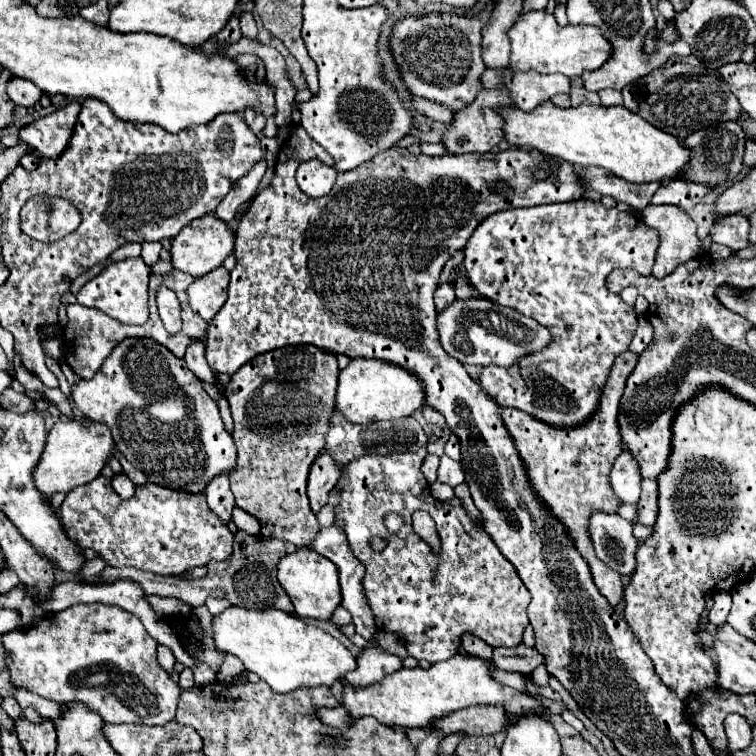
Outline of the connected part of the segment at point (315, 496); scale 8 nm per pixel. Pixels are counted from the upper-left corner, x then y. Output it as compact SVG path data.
M321 454L309 468L309 482L307 482L307 498L311 504L311 510L317 514L327 504L329 490L337 484L341 472L331 464L331 456Z

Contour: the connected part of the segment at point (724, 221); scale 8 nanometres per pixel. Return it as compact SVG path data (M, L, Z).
M733 214L733 216L725 216L719 218L713 226L711 226L711 238L717 244L725 244L729 246L733 252L743 250L749 246L749 220L741 214Z

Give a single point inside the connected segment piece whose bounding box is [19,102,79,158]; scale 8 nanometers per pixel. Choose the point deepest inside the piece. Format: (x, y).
(48, 135)

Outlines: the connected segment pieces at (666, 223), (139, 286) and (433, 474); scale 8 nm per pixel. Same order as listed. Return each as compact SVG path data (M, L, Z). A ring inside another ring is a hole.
M649 204L643 212L641 212L645 224L649 228L655 228L659 235L659 248L657 248L657 254L655 254L655 264L653 264L653 276L659 278L659 276L667 276L667 272L671 272L671 268L677 268L681 262L685 262L687 258L695 258L701 250L701 240L697 238L697 226L688 216L688 214L681 210L681 208L675 208L675 206L653 206Z
M141 256L127 258L119 262L111 262L101 270L99 276L91 278L77 294L77 302L89 308L97 308L107 316L123 322L123 324L145 324L149 320L147 308L147 284L149 284L149 266L143 262Z
M427 454L427 456L423 461L421 470L425 478L427 478L427 480L429 480L431 484L433 484L435 480L437 480L437 470L439 467L439 463L440 463L440 458L434 454Z

